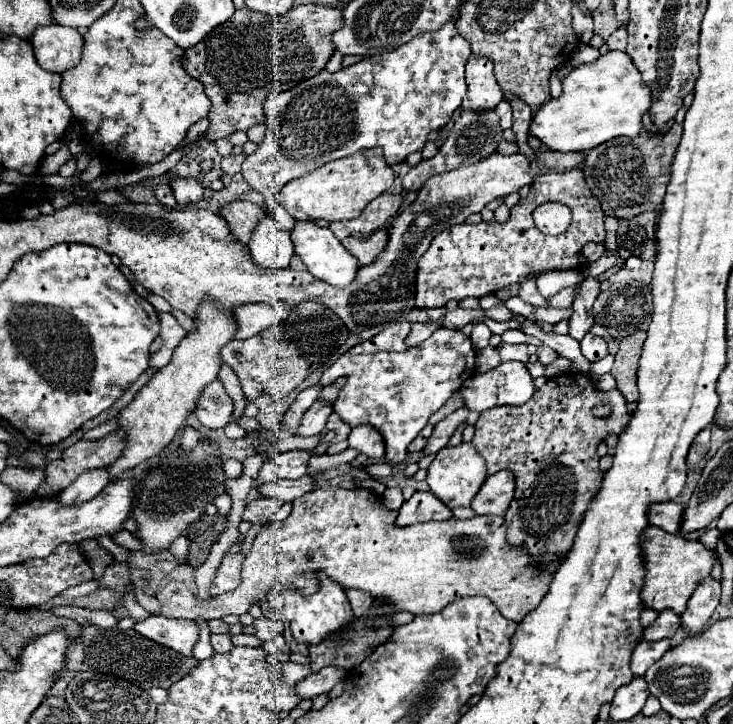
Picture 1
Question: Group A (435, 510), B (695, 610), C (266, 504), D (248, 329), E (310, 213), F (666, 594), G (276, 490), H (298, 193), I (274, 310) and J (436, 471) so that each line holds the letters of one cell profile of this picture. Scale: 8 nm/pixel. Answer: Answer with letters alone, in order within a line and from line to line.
A
B
C
D I
E H
F
G
J

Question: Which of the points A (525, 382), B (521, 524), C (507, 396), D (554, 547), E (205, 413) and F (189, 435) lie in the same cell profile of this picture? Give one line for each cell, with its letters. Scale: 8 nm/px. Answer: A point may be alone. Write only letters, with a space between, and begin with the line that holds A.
A C
B D
E
F

